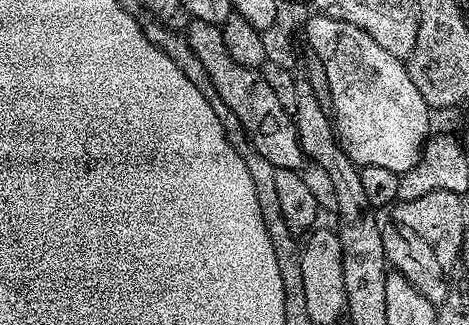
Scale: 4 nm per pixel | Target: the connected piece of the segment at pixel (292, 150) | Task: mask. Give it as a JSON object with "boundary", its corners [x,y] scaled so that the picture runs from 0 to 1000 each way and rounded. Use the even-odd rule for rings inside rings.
{"boundary":[[[405,55],[390,117],[399,138],[407,138],[416,175],[424,175],[433,212],[441,212],[441,237],[450,237],[467,298],[475,298],[475,323],[484,323],[484,335],[493,335],[493,348],[510,360],[510,385],[531,418],[539,455],[578,511],[640,529],[652,511],[655,483],[633,431],[633,388],[625,378],[623,351],[608,342],[603,323],[595,323],[578,262],[569,262],[554,215],[510,200],[510,188],[493,178],[493,163],[484,163],[484,138],[475,138],[475,102],[461,71]]]}

